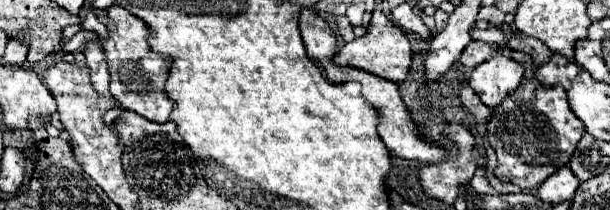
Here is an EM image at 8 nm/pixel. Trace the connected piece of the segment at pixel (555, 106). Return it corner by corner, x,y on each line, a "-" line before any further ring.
536,78
520,82
520,86
490,112
490,126
486,126
486,138
498,158
494,176
526,190
538,188
548,176
570,162
584,130
584,122
570,110
562,86
542,86

